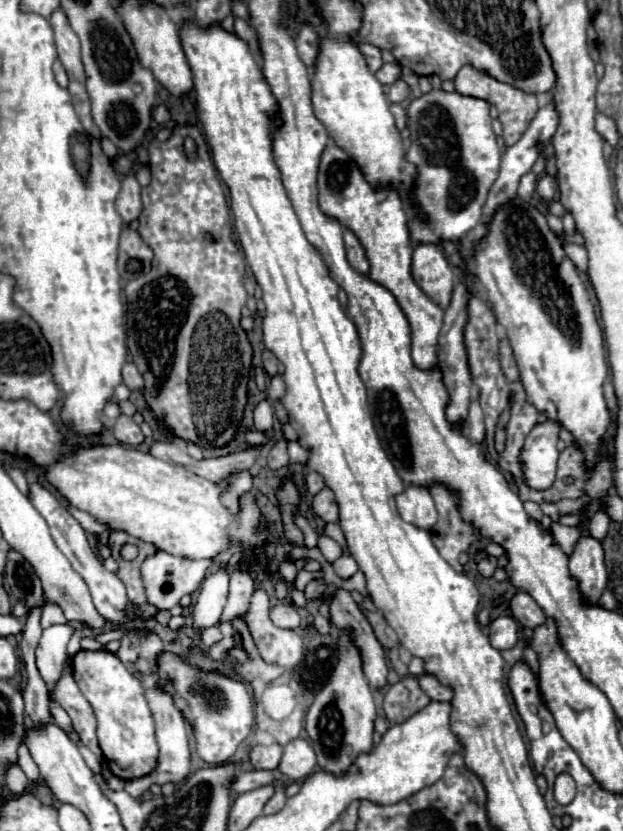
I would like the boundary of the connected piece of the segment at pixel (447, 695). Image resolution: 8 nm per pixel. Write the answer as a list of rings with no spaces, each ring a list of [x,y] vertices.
[[[424,675],[424,677],[420,677],[420,687],[428,693],[428,697],[430,699],[434,699],[434,701],[450,701],[452,697],[454,697],[454,691],[452,691],[452,687],[448,687],[448,685],[442,685],[434,675]]]

